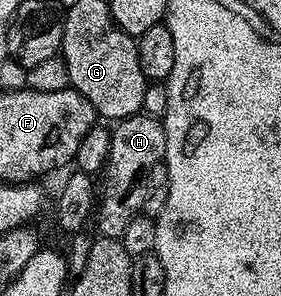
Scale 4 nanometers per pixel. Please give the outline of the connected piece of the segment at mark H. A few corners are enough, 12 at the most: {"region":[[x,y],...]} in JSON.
{"region":[[138,113],[111,130],[95,208],[98,236],[119,239],[145,206],[165,124]]}

